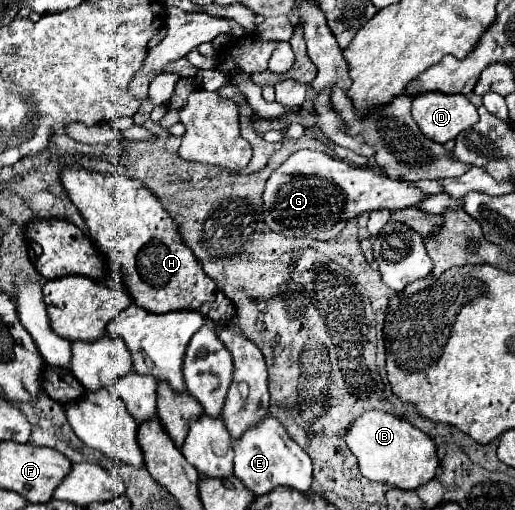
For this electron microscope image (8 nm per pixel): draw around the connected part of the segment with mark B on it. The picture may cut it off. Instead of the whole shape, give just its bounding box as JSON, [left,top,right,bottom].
[345,411,439,489]

